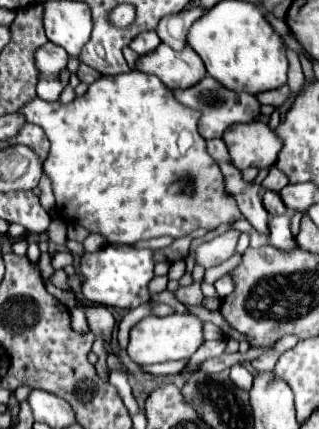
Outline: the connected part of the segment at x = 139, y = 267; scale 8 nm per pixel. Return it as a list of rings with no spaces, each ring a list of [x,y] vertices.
[[[106,244],[94,254],[82,254],[80,272],[84,276],[82,294],[88,302],[134,310],[148,302],[148,282],[154,278],[154,250],[136,248],[128,244]]]

